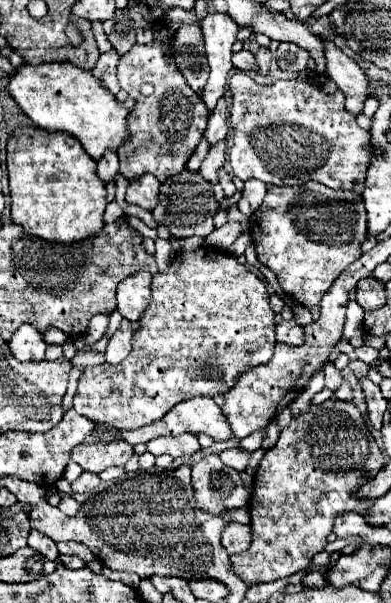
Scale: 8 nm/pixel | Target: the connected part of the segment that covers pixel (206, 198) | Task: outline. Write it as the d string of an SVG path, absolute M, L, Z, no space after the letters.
M184 167L180 173L172 175L160 185L158 205L152 209L152 217L158 225L170 229L172 237L206 237L214 231L214 215L216 215L216 197L212 193L212 183L202 179L200 171L190 171Z

